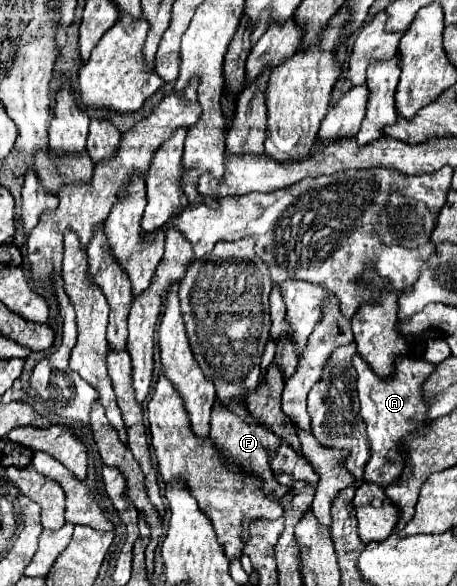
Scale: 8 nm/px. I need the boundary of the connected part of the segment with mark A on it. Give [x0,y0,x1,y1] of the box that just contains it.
[354,355,434,485]

